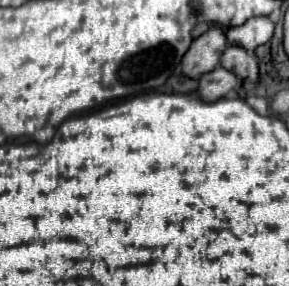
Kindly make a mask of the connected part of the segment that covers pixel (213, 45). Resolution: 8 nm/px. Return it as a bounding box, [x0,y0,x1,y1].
[182,25,228,79]

